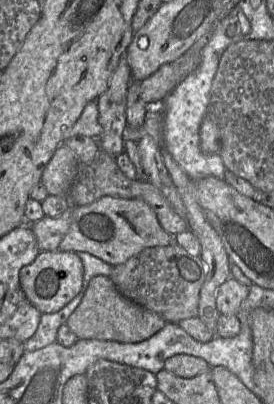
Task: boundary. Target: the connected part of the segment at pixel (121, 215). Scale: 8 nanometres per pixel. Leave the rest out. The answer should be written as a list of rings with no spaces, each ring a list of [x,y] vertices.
[[[104,196],[91,204],[75,207],[70,229],[61,241],[59,251],[88,252],[116,266],[146,248],[173,242],[174,236],[163,229],[155,211],[144,200]]]

